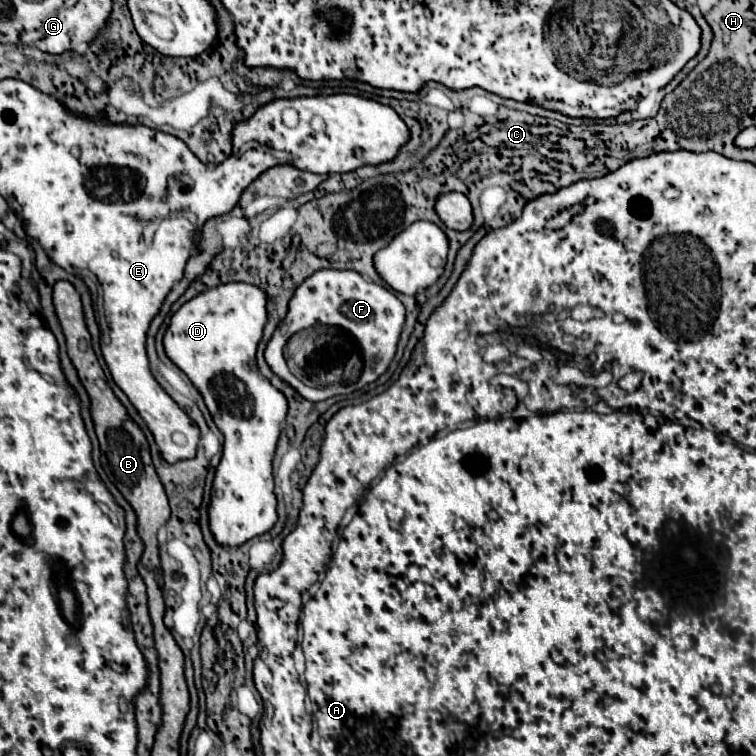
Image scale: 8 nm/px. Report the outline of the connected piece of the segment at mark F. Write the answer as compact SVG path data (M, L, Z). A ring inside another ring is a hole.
M319 270L313 276L309 276L297 290L295 296L289 302L289 312L285 320L275 330L273 338L267 344L265 360L271 366L271 370L281 376L287 384L291 384L303 398L311 402L327 400L335 394L349 394L353 390L363 388L365 384L375 382L393 362L397 344L401 338L401 330L405 324L405 306L403 302L385 286L379 286L371 280L365 280L355 270ZM311 324L335 324L339 328L347 328L361 344L363 348L363 376L355 380L353 384L331 384L323 388L314 388L299 384L295 376L291 376L285 360L283 360L283 344L299 330L309 328Z

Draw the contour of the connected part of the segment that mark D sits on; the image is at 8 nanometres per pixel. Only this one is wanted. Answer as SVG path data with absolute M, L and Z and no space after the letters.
M245 282L221 284L185 302L173 314L171 324L163 338L167 356L189 376L193 386L201 392L215 424L221 428L225 436L223 458L215 472L211 506L209 506L211 532L215 534L215 540L221 546L225 544L241 546L253 536L259 536L271 530L273 524L277 522L277 498L273 492L271 460L275 454L275 446L281 434L283 420L287 416L287 398L263 374L259 374L255 366L257 346L261 342L261 332L267 322L265 306L267 306L267 294L259 286L245 284Z

